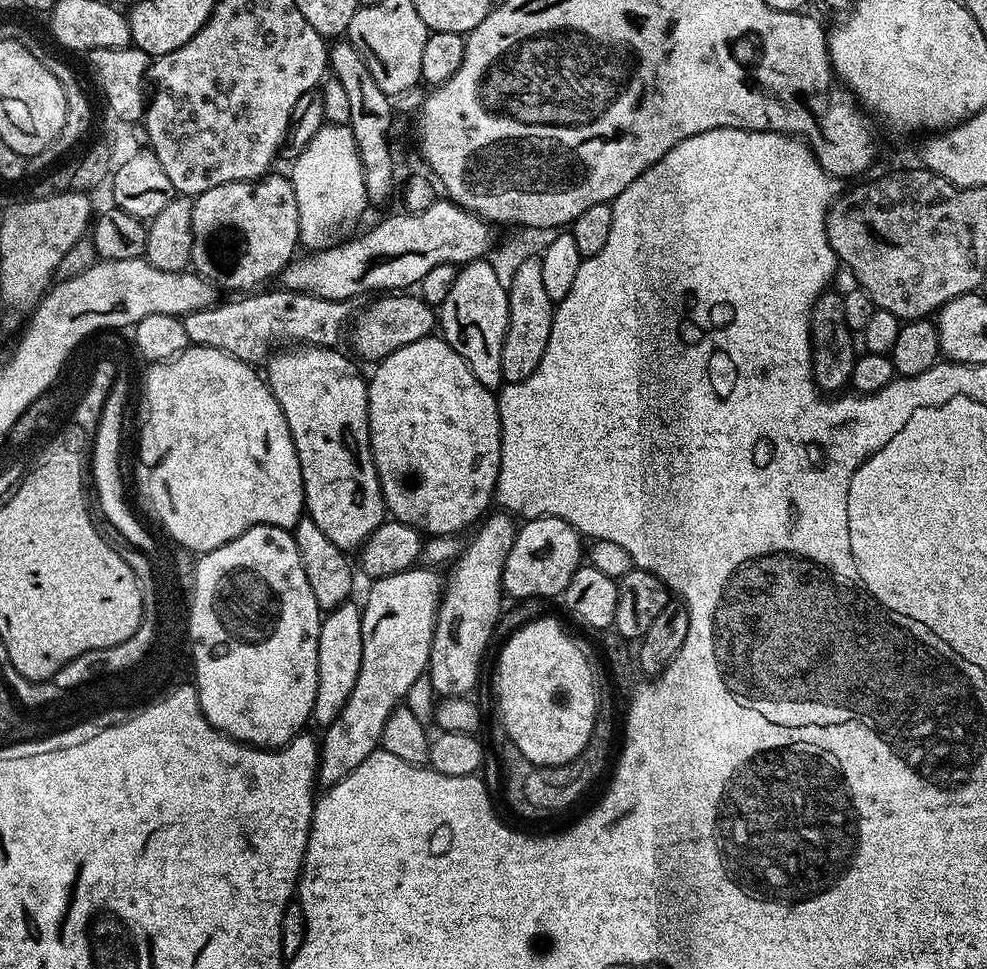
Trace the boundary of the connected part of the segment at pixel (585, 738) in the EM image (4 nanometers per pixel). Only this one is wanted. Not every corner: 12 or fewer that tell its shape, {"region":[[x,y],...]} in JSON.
{"region":[[532,620],[496,664],[503,735],[535,764],[582,754],[588,656]]}

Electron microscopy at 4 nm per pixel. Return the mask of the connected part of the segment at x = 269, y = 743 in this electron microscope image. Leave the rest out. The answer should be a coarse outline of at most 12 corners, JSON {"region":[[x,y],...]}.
{"region":[[289,529],[194,564],[211,728],[283,748],[312,720],[322,613]]}

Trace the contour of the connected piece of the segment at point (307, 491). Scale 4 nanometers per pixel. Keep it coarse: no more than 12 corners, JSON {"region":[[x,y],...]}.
{"region":[[336,348],[267,361],[304,506],[355,553],[385,519],[365,377]]}

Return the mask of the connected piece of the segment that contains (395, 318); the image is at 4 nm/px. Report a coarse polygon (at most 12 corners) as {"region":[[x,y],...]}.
{"region":[[384,294],[355,313],[362,359],[433,335],[437,309],[419,295]]}

